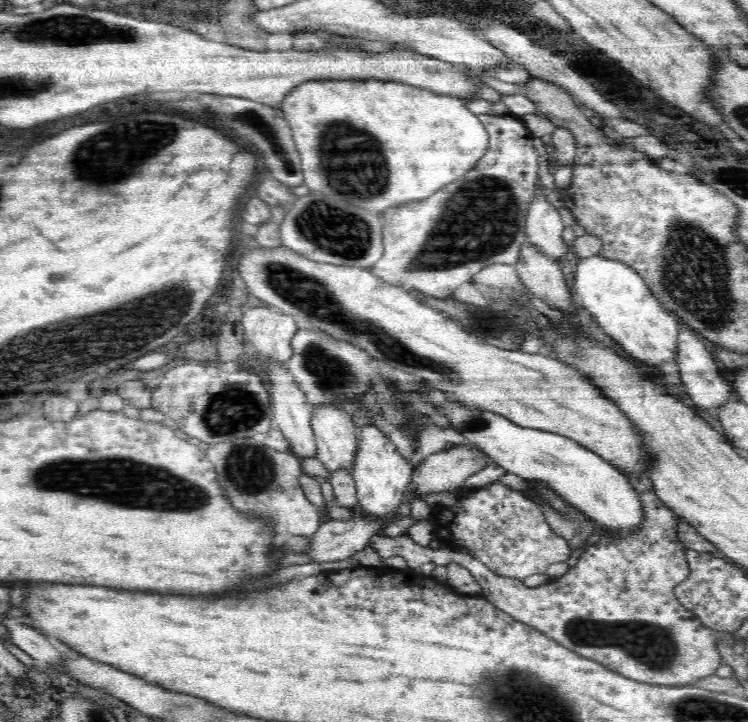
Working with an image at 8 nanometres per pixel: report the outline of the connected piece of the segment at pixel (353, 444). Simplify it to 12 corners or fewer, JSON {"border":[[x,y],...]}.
{"border":[[334,406],[311,408],[318,460],[334,474],[353,470],[352,418]]}

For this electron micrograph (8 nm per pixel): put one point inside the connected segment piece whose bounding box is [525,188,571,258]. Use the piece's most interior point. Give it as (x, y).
(544, 226)

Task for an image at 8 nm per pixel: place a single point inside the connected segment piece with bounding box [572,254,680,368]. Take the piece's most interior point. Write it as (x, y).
(616, 295)

